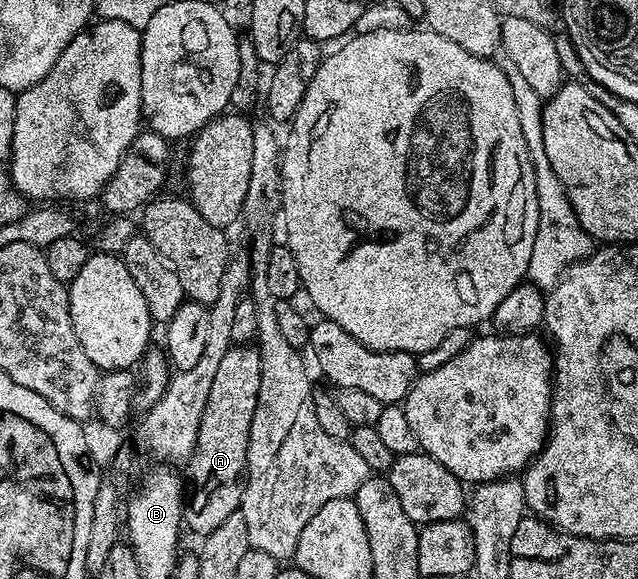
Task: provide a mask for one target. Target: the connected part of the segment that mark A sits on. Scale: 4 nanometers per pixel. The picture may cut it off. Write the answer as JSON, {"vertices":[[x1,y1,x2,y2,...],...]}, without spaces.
{"vertices":[[252,344,234,345,223,355,219,363,215,380,211,383,211,392,207,395,207,407,203,407,203,419,199,423,199,435,193,448,192,457,188,458,189,481,193,484,193,494,188,494,187,504,183,509,183,525,186,530,198,533,204,539,209,533,222,526,231,513,240,510,241,494,245,491,247,462,249,459,249,436,251,419,255,419,255,403,259,399,259,375,263,367,259,351]]}

